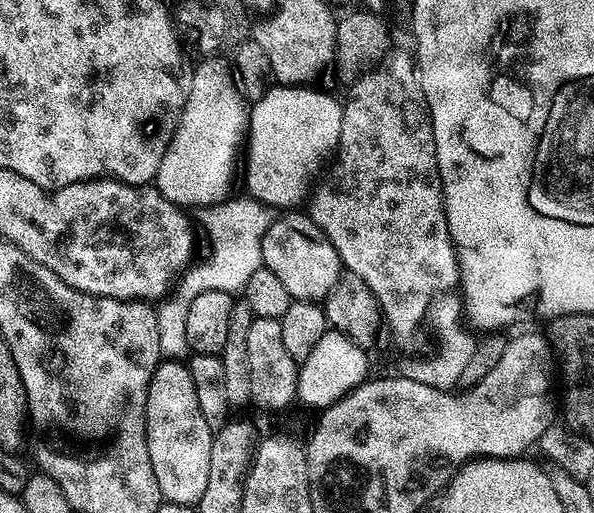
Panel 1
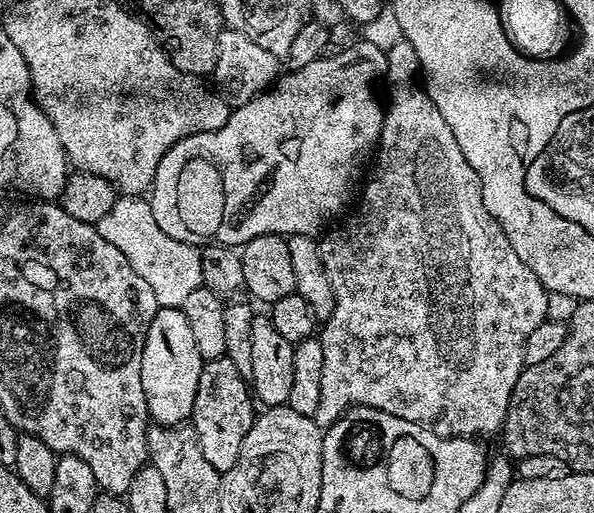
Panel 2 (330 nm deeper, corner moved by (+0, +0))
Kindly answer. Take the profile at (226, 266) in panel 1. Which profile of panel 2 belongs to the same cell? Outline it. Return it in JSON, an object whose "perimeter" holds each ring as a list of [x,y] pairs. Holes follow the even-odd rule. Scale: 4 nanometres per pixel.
{"perimeter":[[[136,194],[121,195],[94,227],[106,242],[118,246],[118,250],[126,254],[130,266],[150,282],[150,290],[154,290],[159,307],[180,308],[186,297],[203,285],[201,249],[187,240],[170,238],[170,234],[154,222],[152,206],[147,199]]]}

